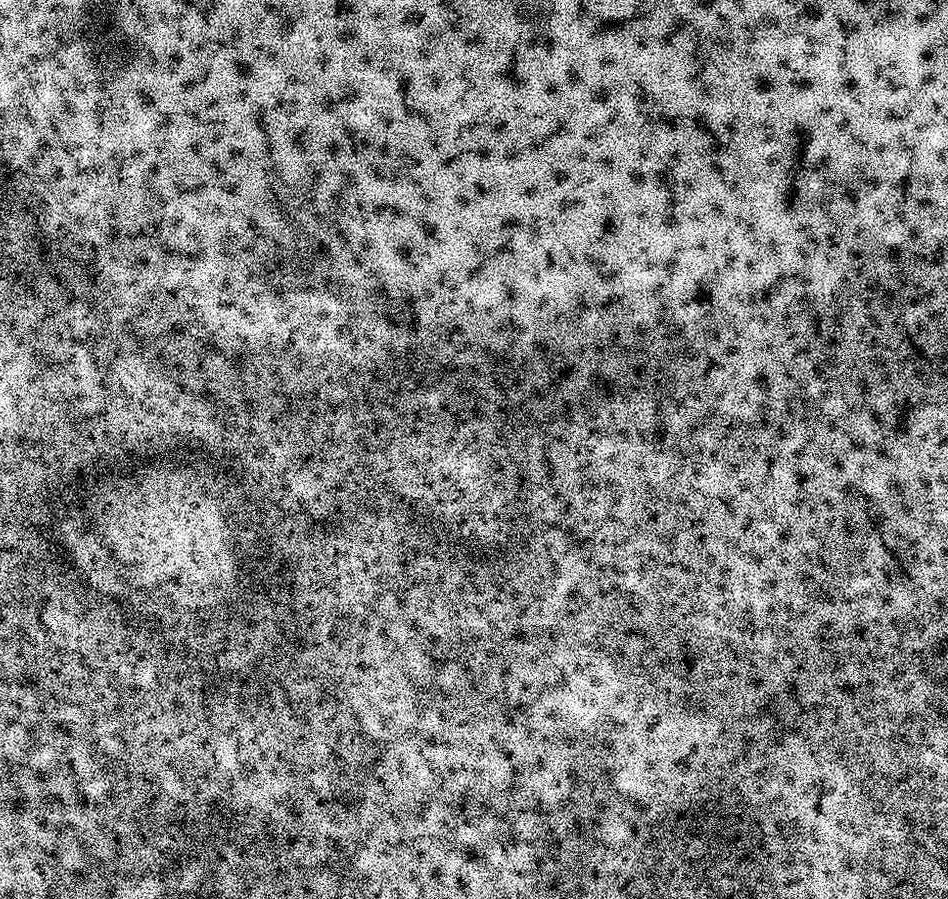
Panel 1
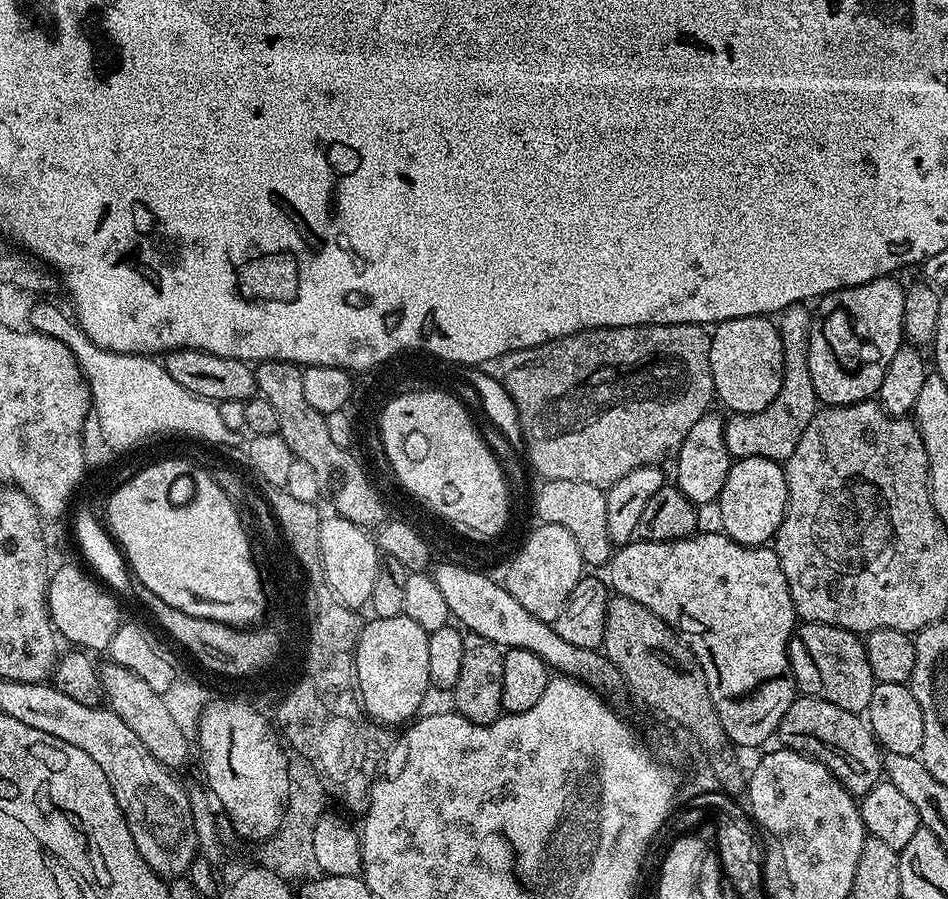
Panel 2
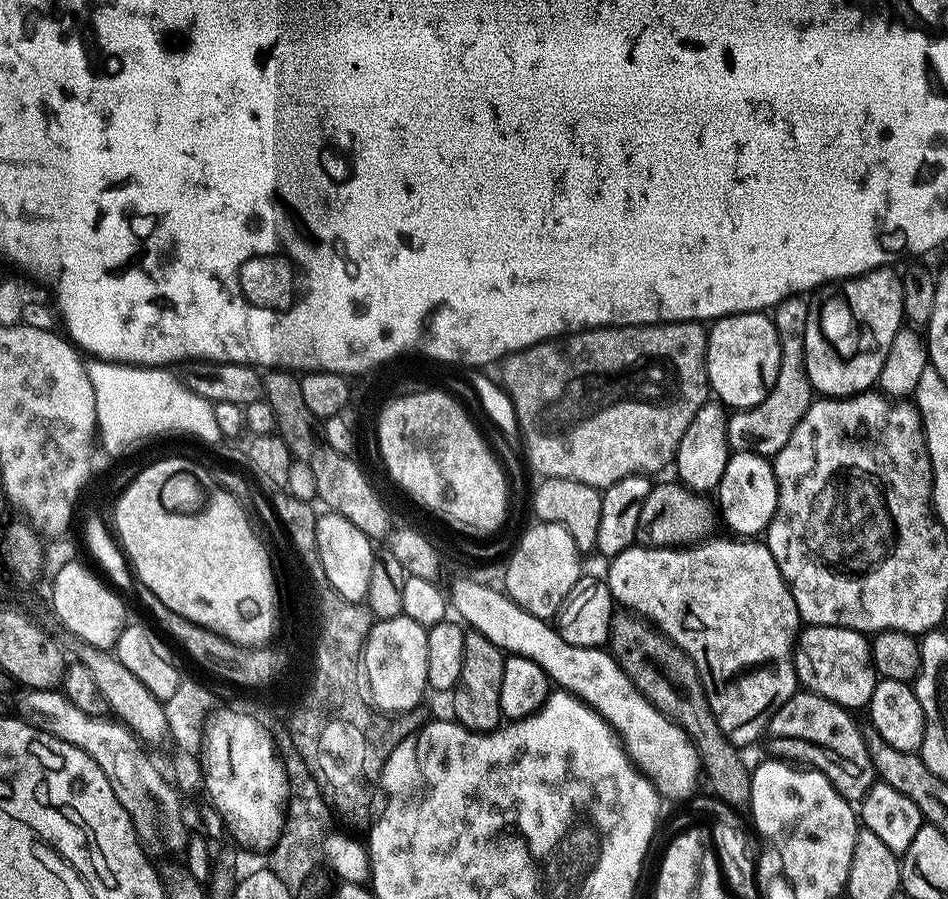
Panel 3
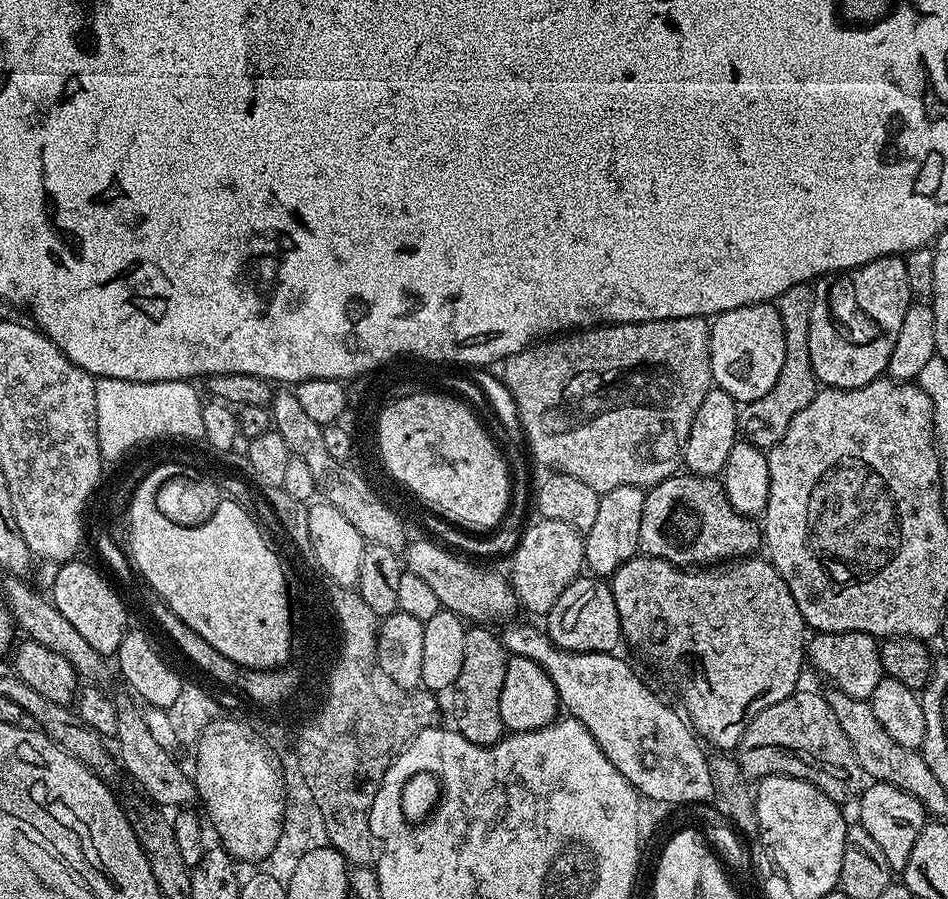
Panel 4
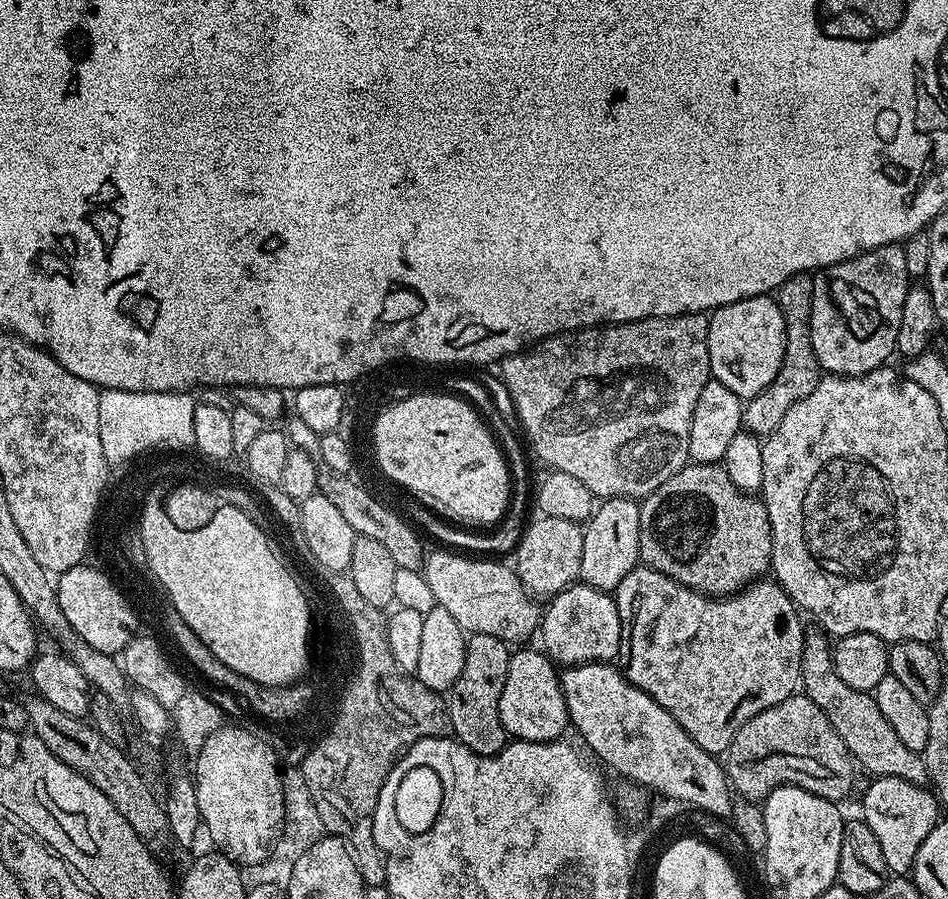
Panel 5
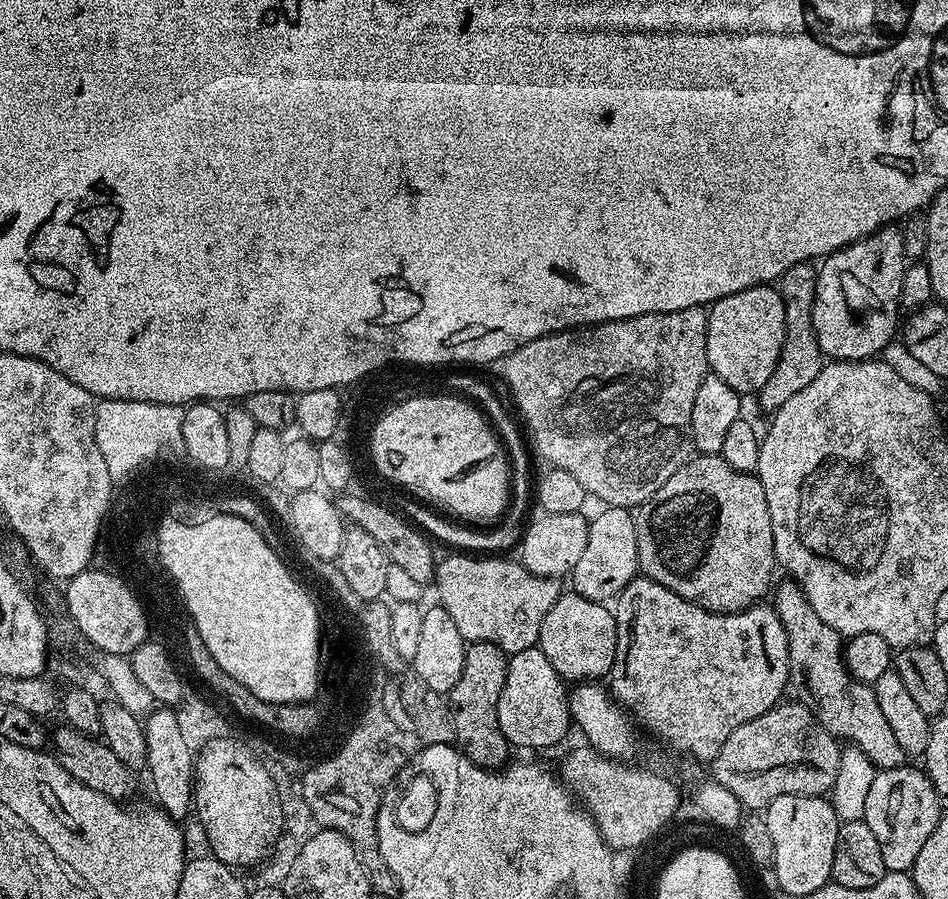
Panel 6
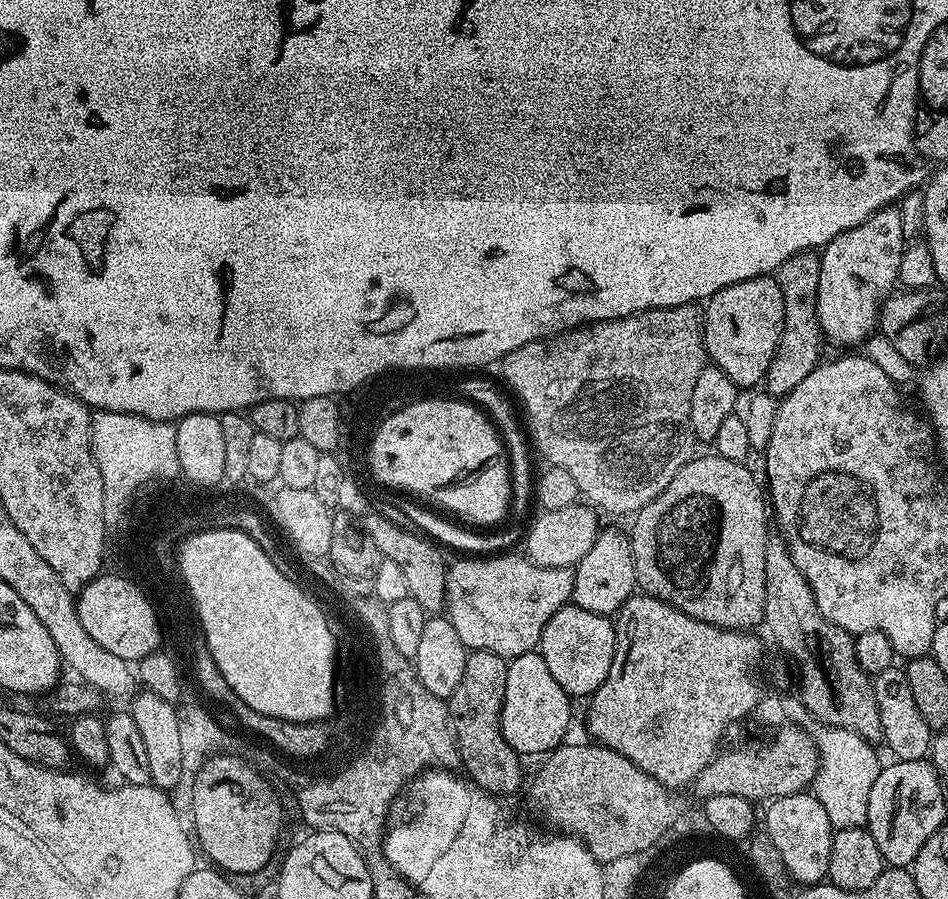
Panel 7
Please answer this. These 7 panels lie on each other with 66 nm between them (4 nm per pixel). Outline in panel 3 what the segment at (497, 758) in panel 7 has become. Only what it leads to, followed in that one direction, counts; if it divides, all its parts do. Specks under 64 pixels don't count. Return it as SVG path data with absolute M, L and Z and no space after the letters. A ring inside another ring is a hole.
M471 630L465 631L462 642L462 674L450 693L452 712L457 724L472 732L493 732L501 727L502 670L505 653L490 638Z

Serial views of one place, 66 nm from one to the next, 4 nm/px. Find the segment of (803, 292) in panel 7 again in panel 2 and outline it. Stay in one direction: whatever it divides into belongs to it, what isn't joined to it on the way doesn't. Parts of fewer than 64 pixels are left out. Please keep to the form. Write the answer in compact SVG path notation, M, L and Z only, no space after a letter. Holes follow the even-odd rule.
M801 302L786 306L778 313L780 341L784 351L782 386L778 390L774 402L770 402L770 406L766 406L766 410L741 412L727 417L724 425L724 437L726 438L729 456L733 458L754 458L757 456L758 458L783 462L787 460L789 454L794 450L798 438L802 438L802 430L806 430L806 426L812 420L812 417L816 415L818 401L814 390L814 382L810 378L810 366L808 365L808 343L810 342L810 326L812 325L812 312L808 307L807 303Z

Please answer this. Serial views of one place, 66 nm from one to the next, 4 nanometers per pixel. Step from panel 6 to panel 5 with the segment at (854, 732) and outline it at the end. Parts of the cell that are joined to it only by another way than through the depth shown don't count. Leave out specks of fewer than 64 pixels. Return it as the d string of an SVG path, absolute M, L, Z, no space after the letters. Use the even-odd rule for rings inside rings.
M808 634L804 638L802 662L800 663L800 683L803 695L808 696L810 702L814 702L814 706L818 706L818 710L822 710L822 714L826 714L826 718L830 718L830 726L834 726L834 730L838 730L838 738L842 738L842 742L846 742L846 750L852 755L853 761L863 771L865 768L870 774L869 777L902 778L906 782L914 782L921 786L927 785L929 778L923 755L908 749L899 740L898 734L894 734L890 722L886 722L882 710L878 710L878 702L873 693L853 690L851 686L846 686L846 682L842 682L842 678L838 678L838 670L834 670L834 662L832 661L829 637L824 634L819 635L812 636L812 634Z

